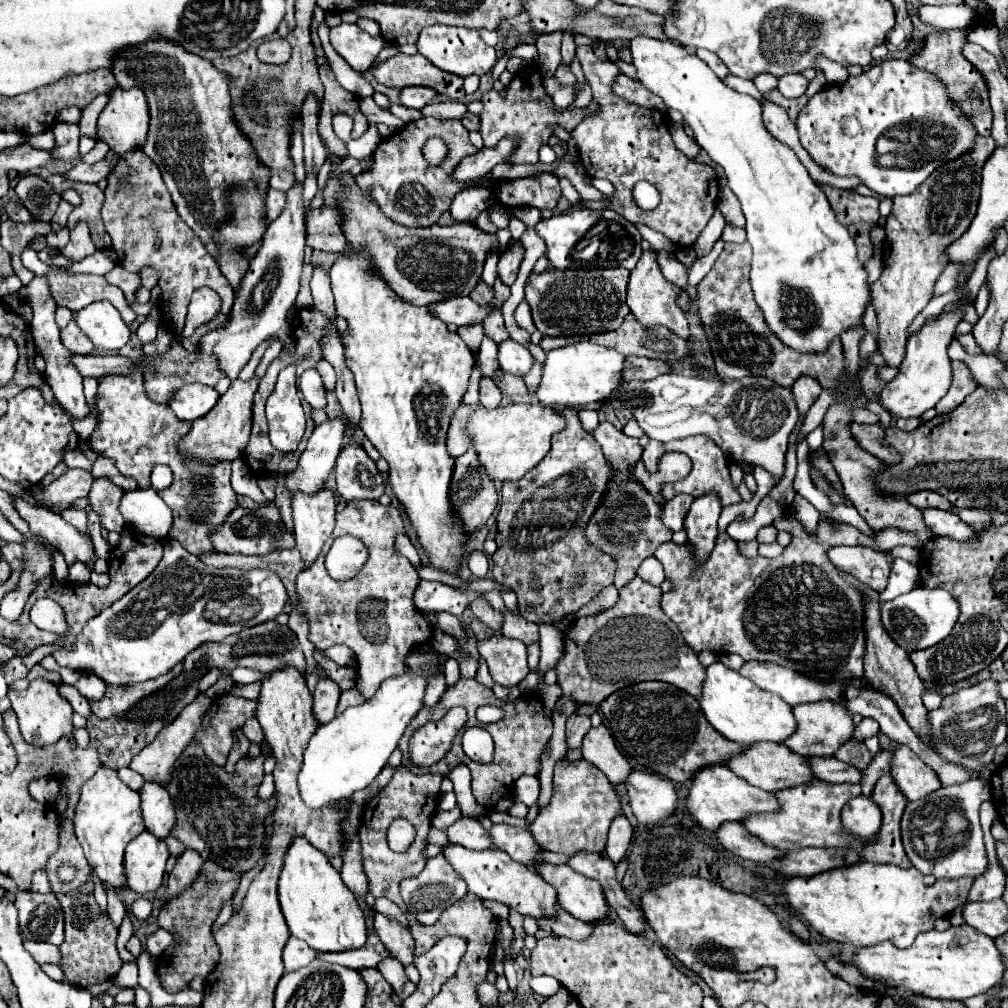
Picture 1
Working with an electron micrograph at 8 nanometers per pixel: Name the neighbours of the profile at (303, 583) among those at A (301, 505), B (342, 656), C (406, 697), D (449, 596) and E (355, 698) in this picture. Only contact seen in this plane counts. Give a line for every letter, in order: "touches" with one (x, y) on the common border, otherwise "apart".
A: touches (334, 524)
B: touches (344, 645)
C: touches (385, 679)
D: touches (413, 600)
E: touches (360, 692)

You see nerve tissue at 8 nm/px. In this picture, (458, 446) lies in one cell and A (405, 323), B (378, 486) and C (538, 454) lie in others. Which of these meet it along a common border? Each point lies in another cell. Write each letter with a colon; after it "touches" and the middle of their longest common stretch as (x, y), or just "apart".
A: touches (446, 434)
B: apart
C: touches (465, 426)

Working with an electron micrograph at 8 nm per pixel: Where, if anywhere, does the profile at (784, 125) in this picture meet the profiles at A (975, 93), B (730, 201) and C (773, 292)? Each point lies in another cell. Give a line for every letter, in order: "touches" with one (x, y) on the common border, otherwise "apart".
A: apart
B: apart
C: touches (780, 141)

